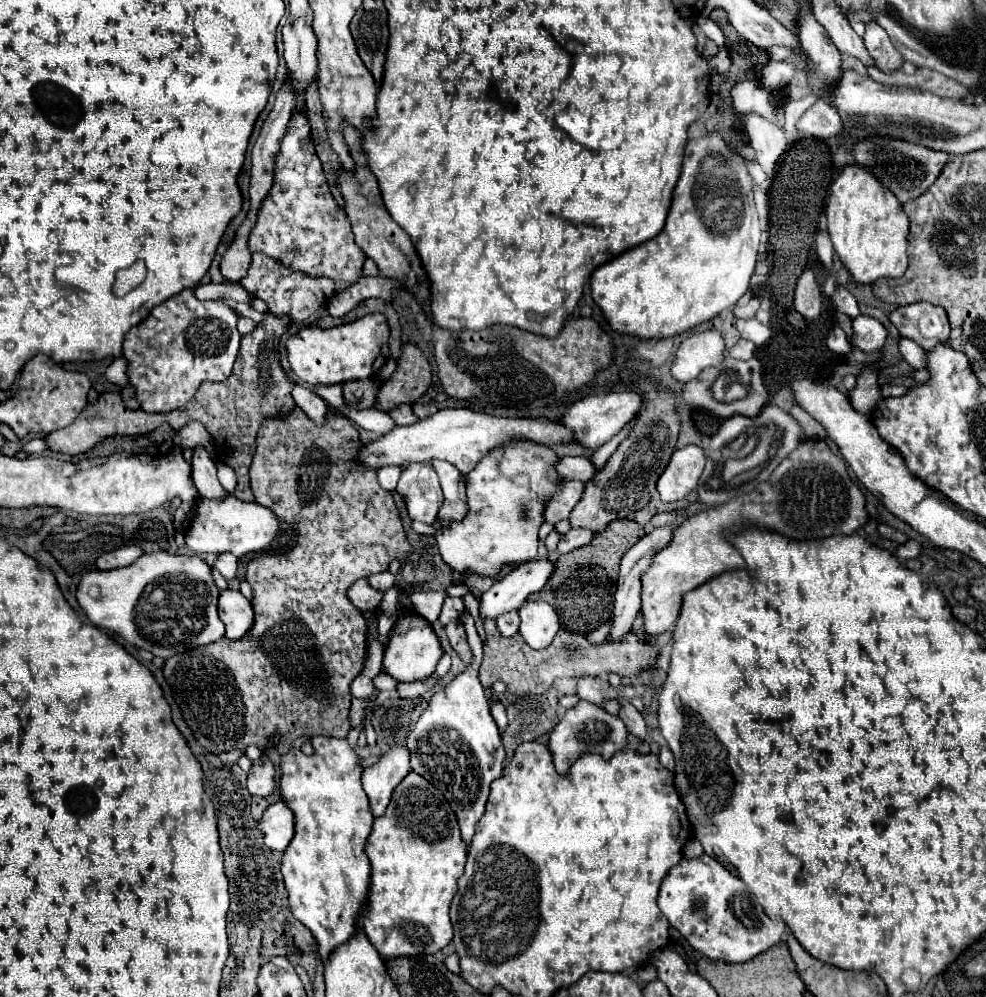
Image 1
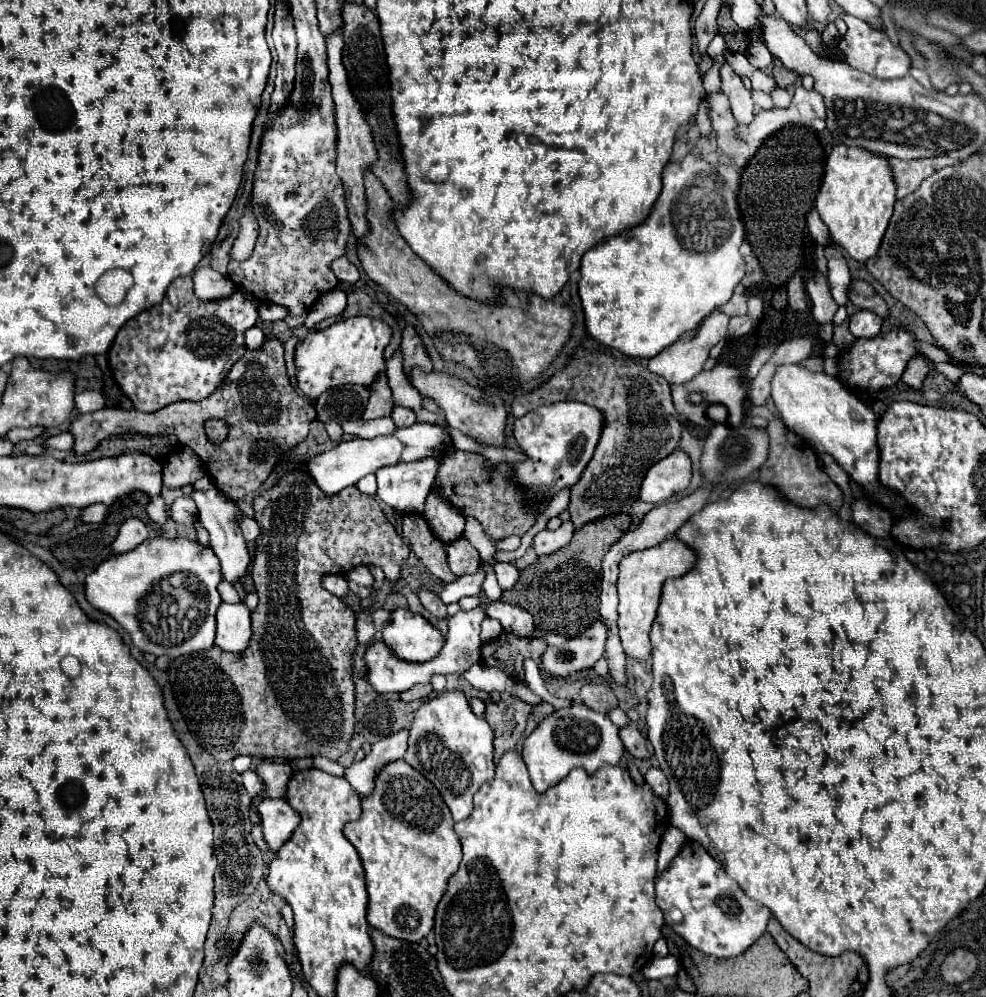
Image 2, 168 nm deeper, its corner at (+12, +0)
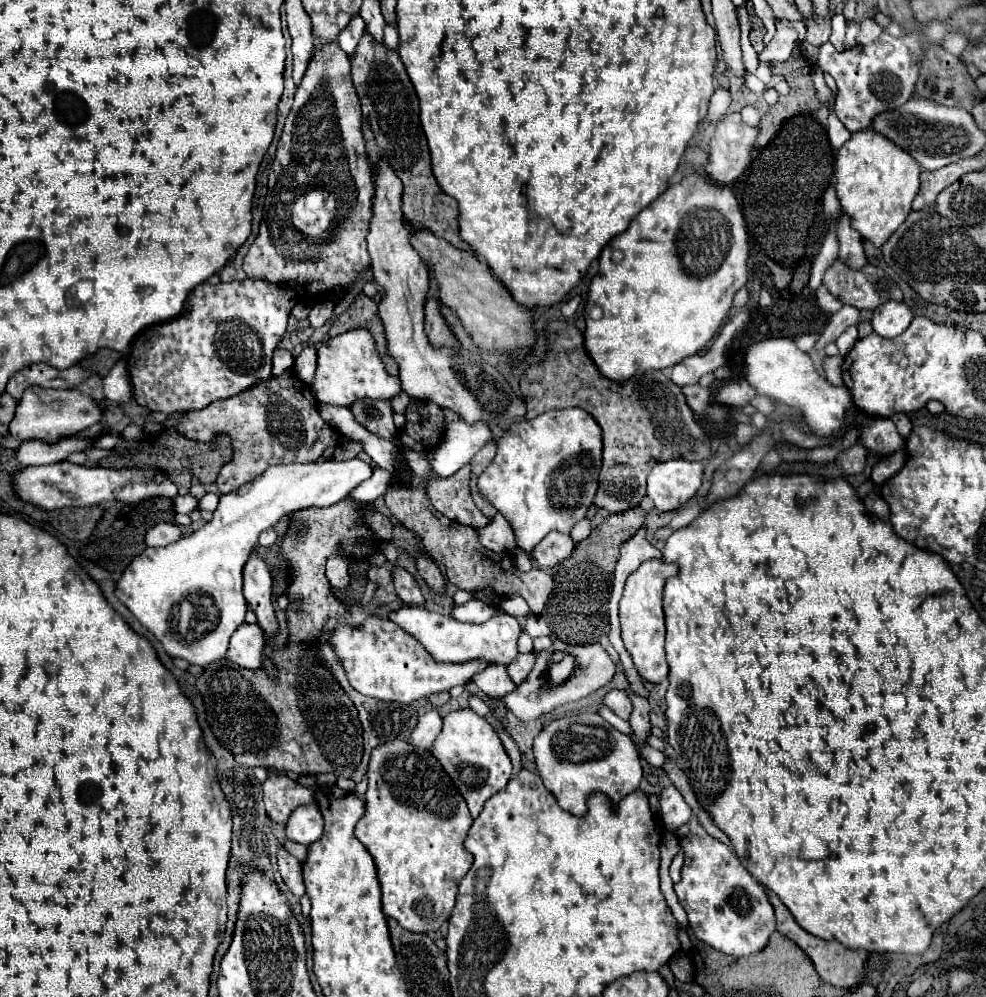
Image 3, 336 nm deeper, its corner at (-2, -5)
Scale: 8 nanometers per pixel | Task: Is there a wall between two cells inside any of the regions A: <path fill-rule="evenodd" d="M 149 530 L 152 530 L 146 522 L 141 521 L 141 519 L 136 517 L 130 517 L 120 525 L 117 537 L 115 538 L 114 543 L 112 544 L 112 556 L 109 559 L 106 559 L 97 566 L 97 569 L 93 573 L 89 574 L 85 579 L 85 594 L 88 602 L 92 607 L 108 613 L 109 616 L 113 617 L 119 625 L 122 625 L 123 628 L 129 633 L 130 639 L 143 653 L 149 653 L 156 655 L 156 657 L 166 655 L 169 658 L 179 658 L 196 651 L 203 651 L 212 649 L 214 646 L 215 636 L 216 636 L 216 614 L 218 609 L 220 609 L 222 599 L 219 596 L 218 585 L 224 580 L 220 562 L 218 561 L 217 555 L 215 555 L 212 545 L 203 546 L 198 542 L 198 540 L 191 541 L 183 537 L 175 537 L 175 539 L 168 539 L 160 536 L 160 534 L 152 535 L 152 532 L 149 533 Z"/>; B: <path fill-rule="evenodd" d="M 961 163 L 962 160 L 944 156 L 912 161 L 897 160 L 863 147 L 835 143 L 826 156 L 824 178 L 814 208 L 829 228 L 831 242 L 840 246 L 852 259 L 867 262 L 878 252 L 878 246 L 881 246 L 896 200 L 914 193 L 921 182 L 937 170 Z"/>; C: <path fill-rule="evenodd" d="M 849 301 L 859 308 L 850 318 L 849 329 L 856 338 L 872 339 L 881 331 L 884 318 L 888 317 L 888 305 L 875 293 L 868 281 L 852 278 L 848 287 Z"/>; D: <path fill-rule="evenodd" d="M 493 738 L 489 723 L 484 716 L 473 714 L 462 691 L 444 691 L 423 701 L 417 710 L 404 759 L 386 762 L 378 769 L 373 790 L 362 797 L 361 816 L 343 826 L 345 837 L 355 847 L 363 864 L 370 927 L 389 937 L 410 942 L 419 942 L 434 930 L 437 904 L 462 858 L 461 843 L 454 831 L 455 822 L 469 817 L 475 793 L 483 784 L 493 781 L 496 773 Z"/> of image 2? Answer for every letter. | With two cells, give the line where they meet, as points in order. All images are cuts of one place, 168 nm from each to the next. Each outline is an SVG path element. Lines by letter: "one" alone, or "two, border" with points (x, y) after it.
A: two, border (151, 534), (133, 548), (125, 552), (112, 554)
B: two, border (888, 158), (896, 186), (896, 199)
C: two, border (859, 310), (868, 308), (883, 318)
D: two, border (403, 760), (416, 768), (438, 791), (454, 822)

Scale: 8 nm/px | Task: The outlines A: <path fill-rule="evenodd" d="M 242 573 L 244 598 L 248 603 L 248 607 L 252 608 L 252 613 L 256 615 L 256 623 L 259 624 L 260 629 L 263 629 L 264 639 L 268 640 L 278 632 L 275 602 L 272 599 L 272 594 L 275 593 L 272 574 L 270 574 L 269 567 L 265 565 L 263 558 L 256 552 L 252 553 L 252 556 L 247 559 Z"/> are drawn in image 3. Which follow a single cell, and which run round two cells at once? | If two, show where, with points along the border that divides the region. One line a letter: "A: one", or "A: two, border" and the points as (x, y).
A: one

